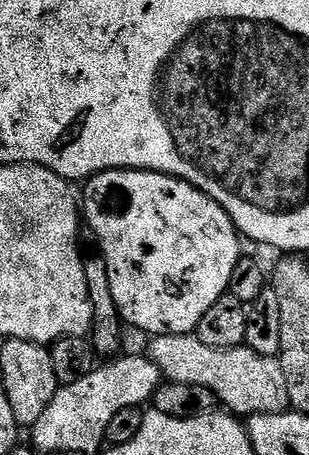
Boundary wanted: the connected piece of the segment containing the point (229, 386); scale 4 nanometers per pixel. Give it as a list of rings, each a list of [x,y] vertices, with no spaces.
[[[162,335],[149,340],[146,356],[156,365],[164,381],[194,383],[214,391],[217,402],[227,412],[240,419],[253,417],[255,413],[289,412],[286,377],[282,375],[279,360],[263,357],[252,349],[215,349],[206,347],[194,335]]]

